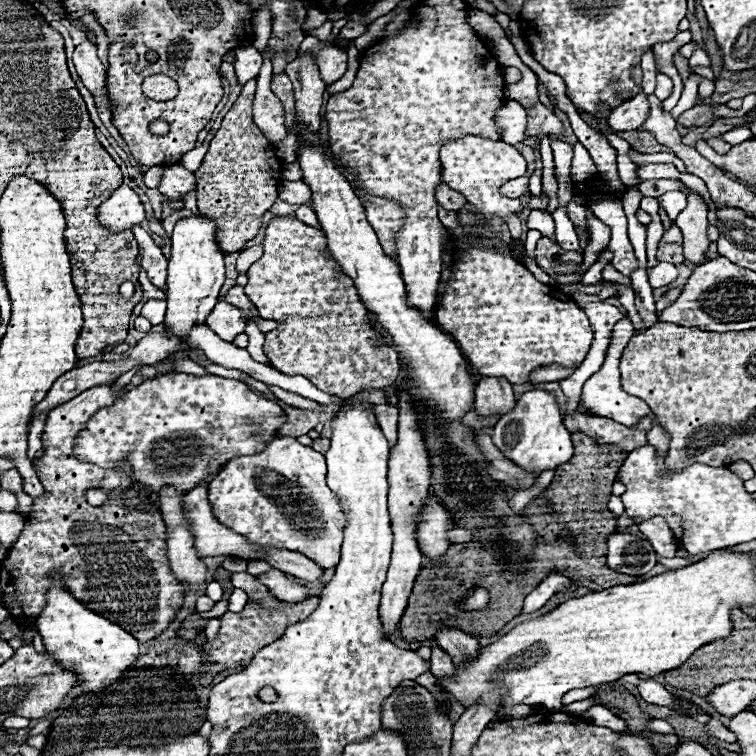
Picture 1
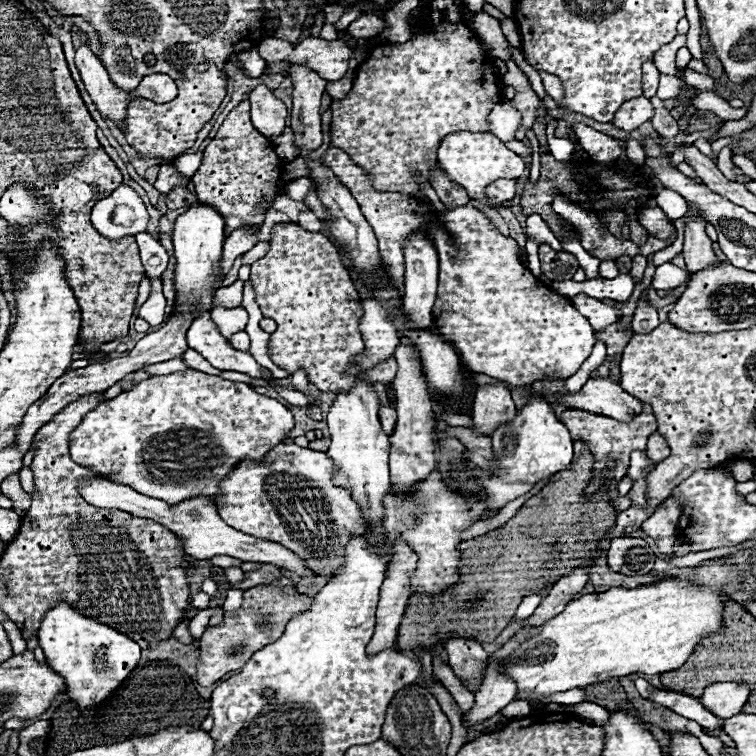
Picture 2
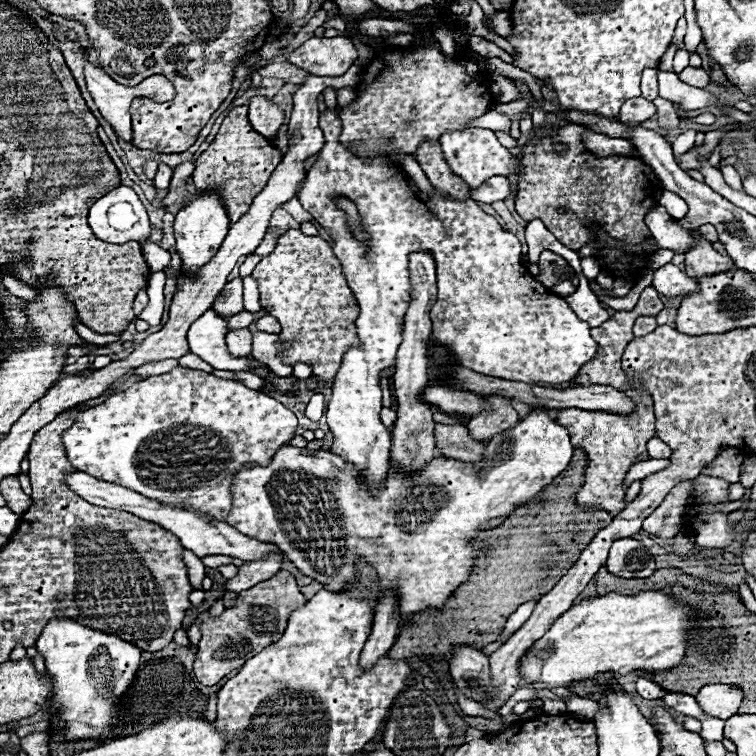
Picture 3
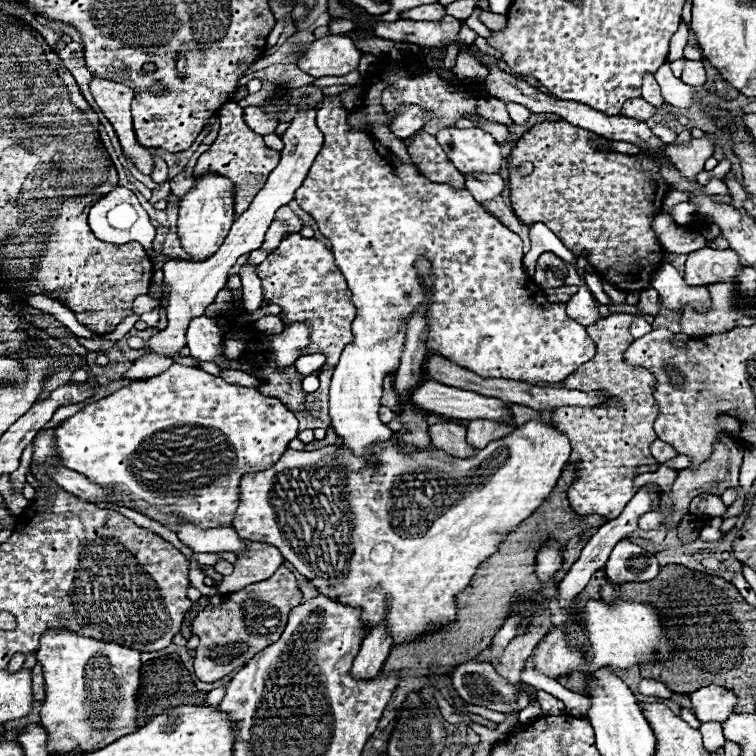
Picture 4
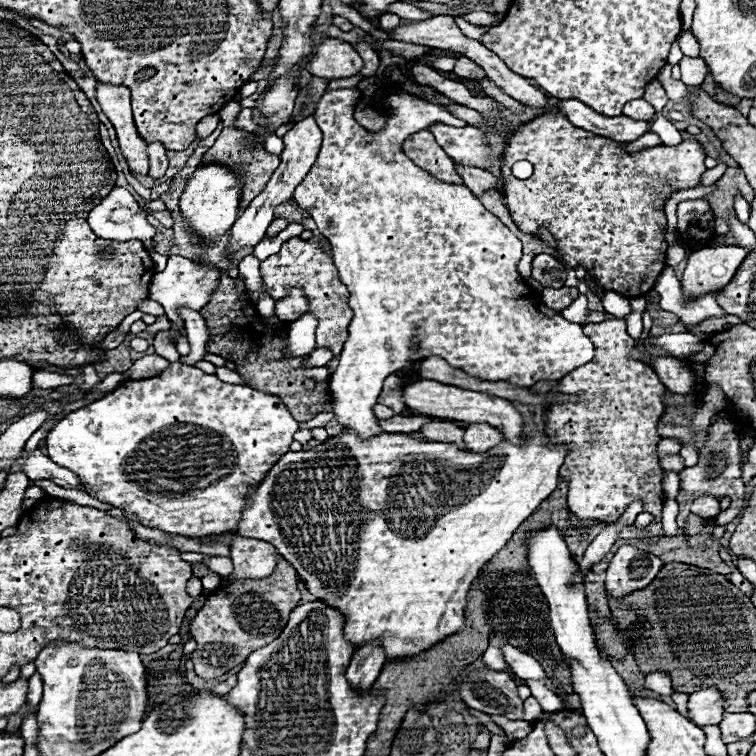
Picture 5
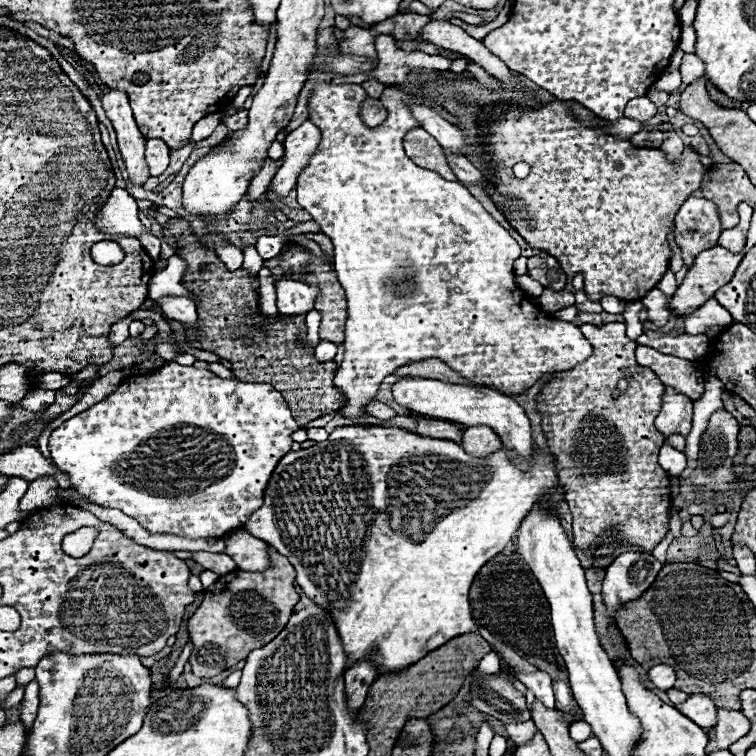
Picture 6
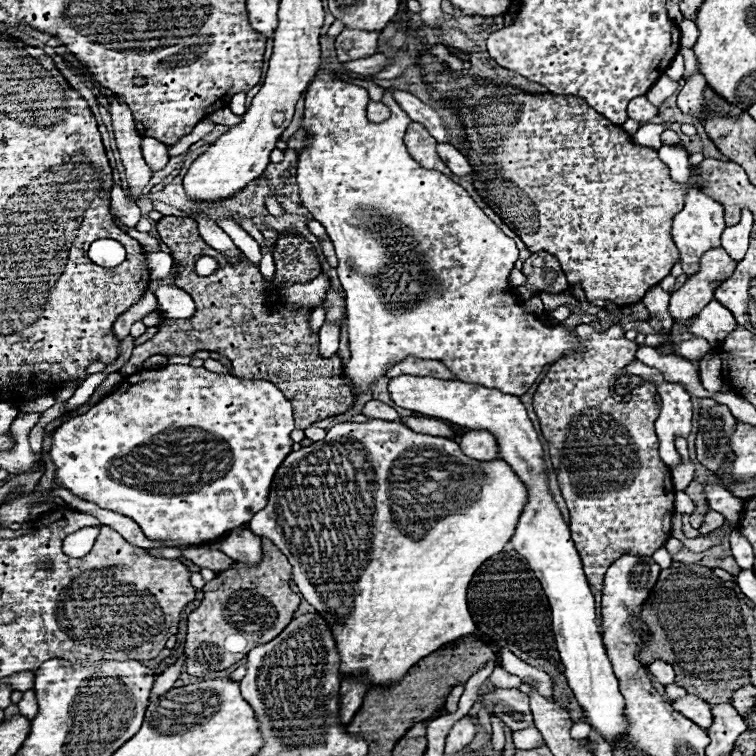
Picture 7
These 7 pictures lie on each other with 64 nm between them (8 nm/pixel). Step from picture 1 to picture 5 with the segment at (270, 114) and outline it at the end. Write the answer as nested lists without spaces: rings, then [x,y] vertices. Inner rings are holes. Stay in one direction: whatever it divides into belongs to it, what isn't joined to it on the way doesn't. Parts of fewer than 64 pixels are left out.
[[[242,108],[242,110],[240,110],[240,116],[238,116],[234,128],[248,130],[248,132],[258,132],[258,130],[262,130],[258,124],[252,122],[252,110],[250,110],[250,108]]]

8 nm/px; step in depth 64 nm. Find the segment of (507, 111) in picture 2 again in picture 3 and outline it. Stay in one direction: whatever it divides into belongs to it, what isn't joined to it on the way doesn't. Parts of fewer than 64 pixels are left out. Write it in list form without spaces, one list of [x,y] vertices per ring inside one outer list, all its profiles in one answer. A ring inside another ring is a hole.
[[[486,112],[484,116],[480,116],[480,118],[470,121],[468,126],[488,128],[488,130],[494,130],[494,132],[498,132],[498,130],[508,132],[508,130],[510,130],[510,118],[506,118],[506,116],[500,114],[500,112]]]

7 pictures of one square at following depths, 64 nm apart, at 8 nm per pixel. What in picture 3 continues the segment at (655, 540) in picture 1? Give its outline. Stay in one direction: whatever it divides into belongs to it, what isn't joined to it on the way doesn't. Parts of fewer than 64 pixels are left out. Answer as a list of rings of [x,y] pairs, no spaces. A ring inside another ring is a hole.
[[[684,480],[672,488],[672,492],[652,512],[652,516],[644,518],[642,530],[656,534],[664,540],[674,538],[682,528],[682,520],[690,504],[692,504],[692,480]]]

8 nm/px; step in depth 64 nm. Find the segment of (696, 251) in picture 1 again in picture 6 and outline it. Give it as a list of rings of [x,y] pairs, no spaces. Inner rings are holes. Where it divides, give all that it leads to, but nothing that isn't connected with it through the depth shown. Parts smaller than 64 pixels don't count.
[[[722,246],[708,248],[700,252],[694,260],[694,266],[688,270],[684,282],[678,286],[676,296],[670,300],[670,308],[676,316],[684,316],[692,312],[692,308],[700,308],[704,300],[710,300],[716,290],[720,290],[728,280],[732,280],[742,254],[732,254]]]

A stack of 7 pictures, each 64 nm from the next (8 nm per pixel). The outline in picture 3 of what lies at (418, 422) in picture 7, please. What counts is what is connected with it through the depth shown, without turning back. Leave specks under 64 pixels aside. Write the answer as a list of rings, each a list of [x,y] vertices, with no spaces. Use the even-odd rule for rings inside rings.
[[[436,424],[434,428],[436,448],[446,458],[456,458],[462,462],[478,462],[484,452],[484,442],[474,442],[468,434],[466,426],[450,426],[450,424]]]

